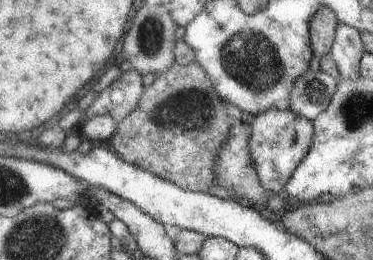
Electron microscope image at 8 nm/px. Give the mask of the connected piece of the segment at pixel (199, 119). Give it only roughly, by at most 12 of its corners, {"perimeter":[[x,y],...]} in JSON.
{"perimeter":[[195,61],[159,73],[106,145],[187,191],[217,185],[231,119]]}

